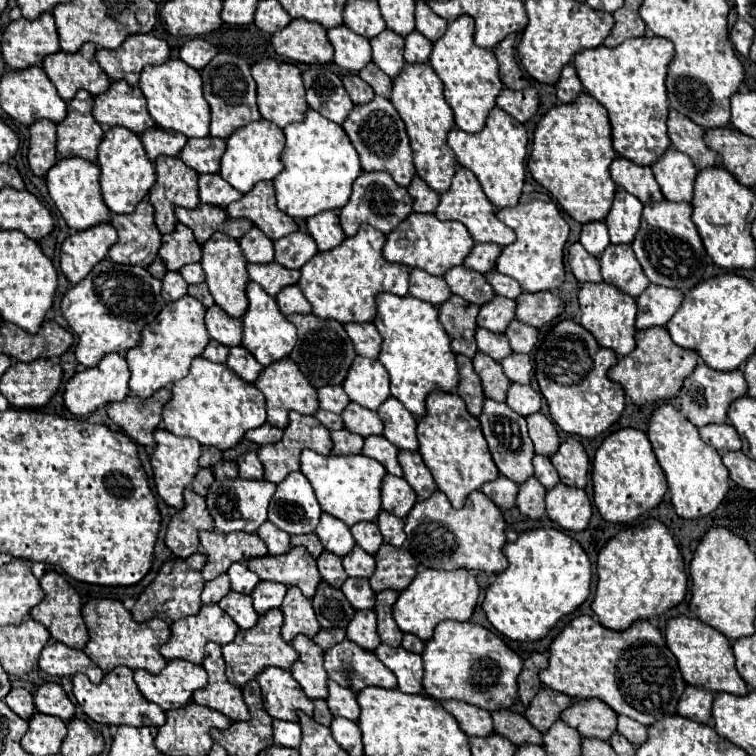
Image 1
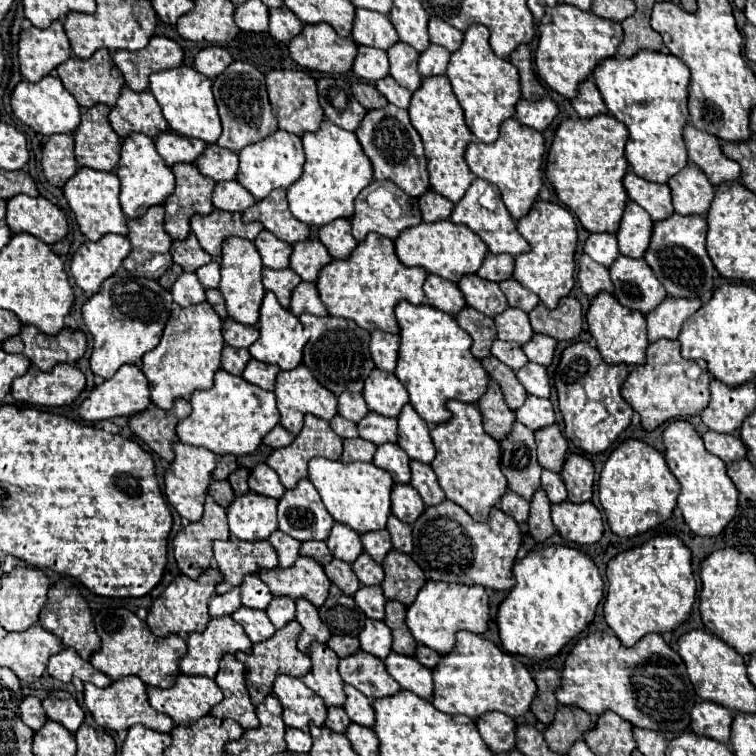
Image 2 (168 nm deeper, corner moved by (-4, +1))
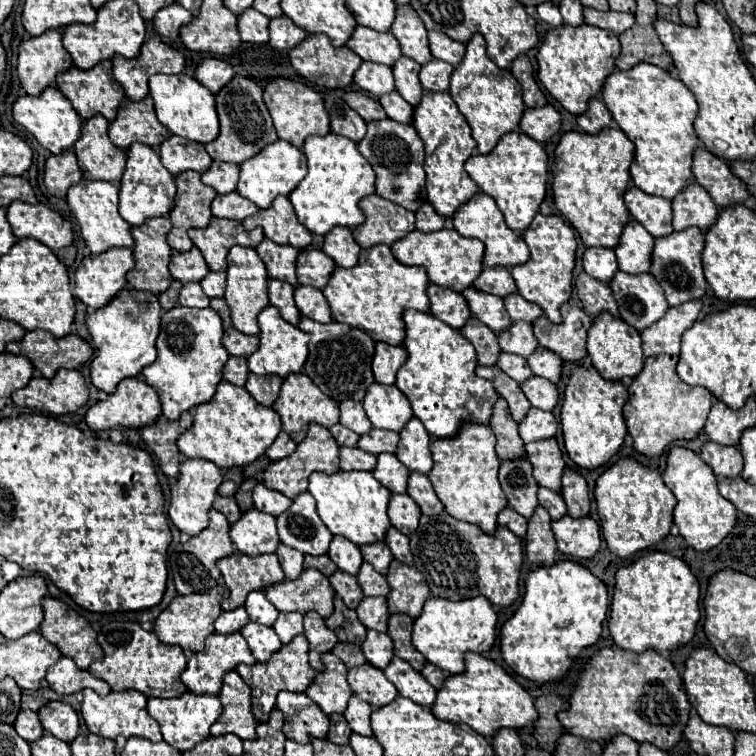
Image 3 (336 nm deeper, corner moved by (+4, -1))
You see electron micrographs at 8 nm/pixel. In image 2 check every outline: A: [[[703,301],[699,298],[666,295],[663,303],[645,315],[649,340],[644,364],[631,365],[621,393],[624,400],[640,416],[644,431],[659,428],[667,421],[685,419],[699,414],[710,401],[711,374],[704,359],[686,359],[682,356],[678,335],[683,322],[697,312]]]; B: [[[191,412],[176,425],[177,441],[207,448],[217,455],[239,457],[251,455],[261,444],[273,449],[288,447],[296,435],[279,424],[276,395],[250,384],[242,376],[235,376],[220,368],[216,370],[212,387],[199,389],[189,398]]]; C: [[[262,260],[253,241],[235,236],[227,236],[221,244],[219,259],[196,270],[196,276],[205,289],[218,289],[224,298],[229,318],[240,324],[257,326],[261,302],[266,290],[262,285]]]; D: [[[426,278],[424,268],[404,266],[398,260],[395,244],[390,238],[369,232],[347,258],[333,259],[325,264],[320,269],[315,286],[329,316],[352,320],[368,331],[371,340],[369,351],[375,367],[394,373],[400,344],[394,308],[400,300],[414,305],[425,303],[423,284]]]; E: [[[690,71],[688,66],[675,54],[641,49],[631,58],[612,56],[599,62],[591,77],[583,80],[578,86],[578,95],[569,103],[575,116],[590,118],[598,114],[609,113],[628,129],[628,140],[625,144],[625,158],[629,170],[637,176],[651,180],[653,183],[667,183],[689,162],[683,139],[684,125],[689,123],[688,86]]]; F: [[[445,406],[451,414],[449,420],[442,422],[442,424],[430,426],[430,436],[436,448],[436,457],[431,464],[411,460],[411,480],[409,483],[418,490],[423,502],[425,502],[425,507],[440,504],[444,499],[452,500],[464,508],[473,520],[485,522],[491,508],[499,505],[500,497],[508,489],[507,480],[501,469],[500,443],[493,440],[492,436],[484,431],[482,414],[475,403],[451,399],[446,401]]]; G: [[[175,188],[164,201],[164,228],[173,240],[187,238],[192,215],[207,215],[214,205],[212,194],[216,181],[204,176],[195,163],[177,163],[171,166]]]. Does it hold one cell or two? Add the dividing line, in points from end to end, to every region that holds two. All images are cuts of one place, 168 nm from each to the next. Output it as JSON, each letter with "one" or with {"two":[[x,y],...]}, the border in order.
{"A":{"two":[[677,339],[660,338],[649,343]]},"B":{"two":[[278,424],[262,439],[262,443]]},"C":{"two":[[218,260],[220,279],[217,288]]},"D":{"two":[[368,332],[373,329],[380,329],[385,332],[398,333]]},"E":{"two":[[591,77],[600,95],[608,112]]},"F":{"two":[[431,464],[437,482],[446,498]]},"G":"one"}

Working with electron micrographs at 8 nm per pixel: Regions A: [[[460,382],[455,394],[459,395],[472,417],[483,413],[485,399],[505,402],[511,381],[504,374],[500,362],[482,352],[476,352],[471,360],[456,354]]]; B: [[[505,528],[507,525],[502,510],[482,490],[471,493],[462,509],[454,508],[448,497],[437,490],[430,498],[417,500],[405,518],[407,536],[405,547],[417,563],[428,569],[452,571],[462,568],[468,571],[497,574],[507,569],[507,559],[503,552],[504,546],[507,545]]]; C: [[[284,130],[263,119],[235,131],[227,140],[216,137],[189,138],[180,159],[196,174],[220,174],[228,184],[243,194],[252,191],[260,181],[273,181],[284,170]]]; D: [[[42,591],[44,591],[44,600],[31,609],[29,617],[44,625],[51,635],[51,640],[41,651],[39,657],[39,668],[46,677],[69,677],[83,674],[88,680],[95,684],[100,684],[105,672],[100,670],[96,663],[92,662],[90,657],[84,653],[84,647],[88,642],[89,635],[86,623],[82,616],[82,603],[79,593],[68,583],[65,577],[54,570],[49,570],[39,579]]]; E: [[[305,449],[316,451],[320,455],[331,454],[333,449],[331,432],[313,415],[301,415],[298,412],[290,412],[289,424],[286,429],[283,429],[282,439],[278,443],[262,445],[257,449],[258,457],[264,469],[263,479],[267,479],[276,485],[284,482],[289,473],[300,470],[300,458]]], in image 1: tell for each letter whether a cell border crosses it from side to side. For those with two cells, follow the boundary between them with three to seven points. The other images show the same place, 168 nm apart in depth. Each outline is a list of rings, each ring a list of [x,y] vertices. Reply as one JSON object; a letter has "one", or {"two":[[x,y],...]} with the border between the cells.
{"A":{"two":[[471,359],[472,368],[479,376],[483,393],[487,398]]},"B":"one","C":{"two":[[226,140],[225,151],[220,159],[219,173]]},"D":{"two":[[51,640],[58,640],[73,648],[82,650]]},"E":"one"}

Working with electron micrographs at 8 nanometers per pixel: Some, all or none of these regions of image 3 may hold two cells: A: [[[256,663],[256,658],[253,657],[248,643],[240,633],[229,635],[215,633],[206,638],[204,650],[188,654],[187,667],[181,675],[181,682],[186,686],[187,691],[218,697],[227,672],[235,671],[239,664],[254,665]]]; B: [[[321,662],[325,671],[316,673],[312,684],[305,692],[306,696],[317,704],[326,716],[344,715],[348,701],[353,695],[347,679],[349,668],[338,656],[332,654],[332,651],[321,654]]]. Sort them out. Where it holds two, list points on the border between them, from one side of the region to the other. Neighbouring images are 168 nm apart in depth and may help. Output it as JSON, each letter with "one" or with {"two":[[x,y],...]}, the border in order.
{"A":"one","B":"one"}

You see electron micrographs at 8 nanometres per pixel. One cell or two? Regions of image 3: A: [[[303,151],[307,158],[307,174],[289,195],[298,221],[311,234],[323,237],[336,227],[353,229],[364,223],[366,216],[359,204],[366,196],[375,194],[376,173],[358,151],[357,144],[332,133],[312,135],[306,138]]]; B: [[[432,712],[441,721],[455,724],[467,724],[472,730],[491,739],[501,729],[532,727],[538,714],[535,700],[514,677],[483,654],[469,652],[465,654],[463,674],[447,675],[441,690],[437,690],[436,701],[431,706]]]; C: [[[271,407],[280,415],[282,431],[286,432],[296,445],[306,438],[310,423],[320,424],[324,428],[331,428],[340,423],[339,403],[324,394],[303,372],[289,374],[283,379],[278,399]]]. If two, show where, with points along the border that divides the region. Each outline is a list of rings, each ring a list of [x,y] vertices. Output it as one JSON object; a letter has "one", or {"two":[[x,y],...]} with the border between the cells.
{"A":"one","B":"one","C":"one"}

